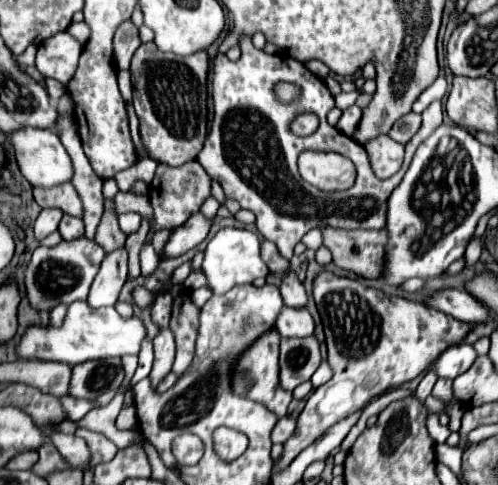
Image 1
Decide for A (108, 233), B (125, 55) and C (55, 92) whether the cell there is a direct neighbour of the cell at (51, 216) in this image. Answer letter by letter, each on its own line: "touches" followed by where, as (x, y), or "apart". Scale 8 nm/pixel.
A: apart
B: apart
C: apart

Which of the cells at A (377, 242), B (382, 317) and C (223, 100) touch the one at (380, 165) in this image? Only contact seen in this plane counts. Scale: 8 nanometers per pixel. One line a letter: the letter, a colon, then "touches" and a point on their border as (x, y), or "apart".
A: apart
B: apart
C: touches (371, 165)

